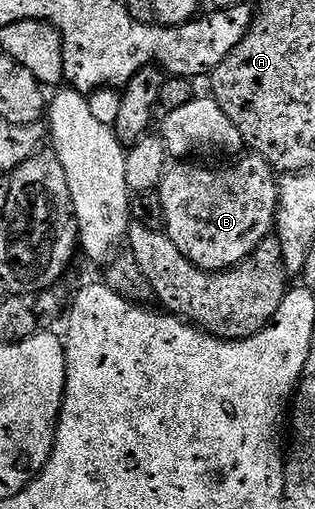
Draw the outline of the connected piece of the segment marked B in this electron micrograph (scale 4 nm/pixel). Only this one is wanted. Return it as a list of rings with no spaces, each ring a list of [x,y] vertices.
[[[241,156],[236,159],[241,161],[225,169],[176,163],[160,181],[163,228],[174,247],[200,269],[223,271],[240,264],[273,232],[280,193],[278,174],[263,157],[248,156],[252,157]]]

